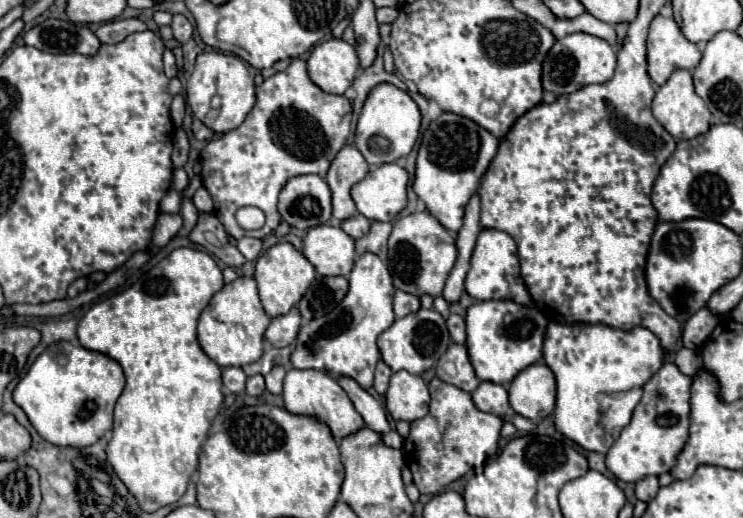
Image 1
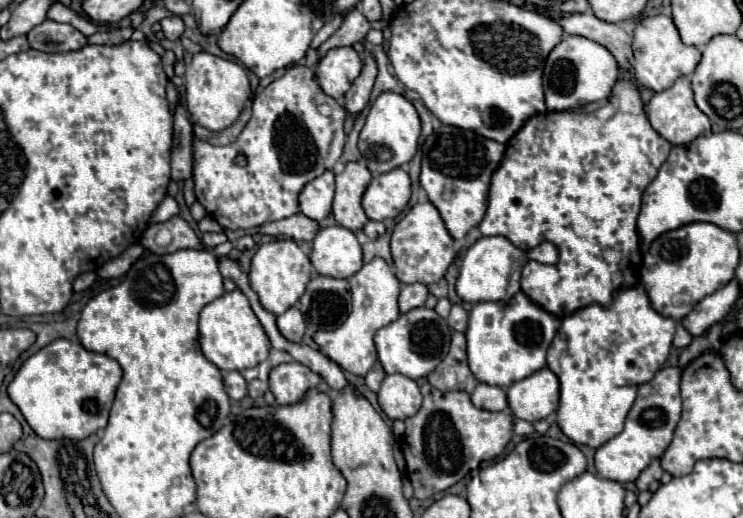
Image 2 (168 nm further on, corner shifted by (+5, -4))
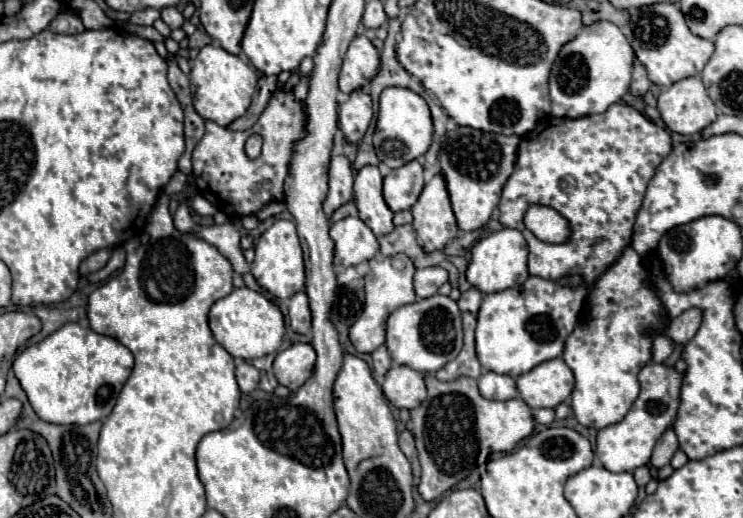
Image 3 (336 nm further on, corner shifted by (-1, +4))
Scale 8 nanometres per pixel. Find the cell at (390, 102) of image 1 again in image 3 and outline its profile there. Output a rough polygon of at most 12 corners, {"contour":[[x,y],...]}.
{"contour":[[409,88],[381,92],[373,146],[399,168],[431,144],[429,106]]}

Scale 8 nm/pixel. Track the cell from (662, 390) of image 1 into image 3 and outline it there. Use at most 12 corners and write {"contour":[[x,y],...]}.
{"contour":[[667,364],[639,372],[627,416],[597,434],[611,472],[649,462],[677,420],[683,374]]}

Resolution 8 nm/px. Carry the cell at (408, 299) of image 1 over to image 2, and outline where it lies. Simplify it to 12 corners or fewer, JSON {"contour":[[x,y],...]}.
{"contour":[[405,284],[399,296],[401,314],[419,308],[429,296],[425,284]]}

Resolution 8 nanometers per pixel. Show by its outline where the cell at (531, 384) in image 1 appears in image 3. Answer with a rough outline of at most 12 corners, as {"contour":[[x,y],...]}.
{"contour":[[553,358],[517,378],[533,410],[555,408],[573,390],[573,372]]}

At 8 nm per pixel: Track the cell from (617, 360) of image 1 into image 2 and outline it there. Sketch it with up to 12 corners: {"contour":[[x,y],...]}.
{"contour":[[641,282],[563,320],[557,424],[599,448],[667,360]]}

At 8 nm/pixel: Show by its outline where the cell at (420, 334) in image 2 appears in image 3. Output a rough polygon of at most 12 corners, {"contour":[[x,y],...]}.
{"contour":[[435,294],[387,320],[395,364],[437,372],[463,344],[461,312]]}

